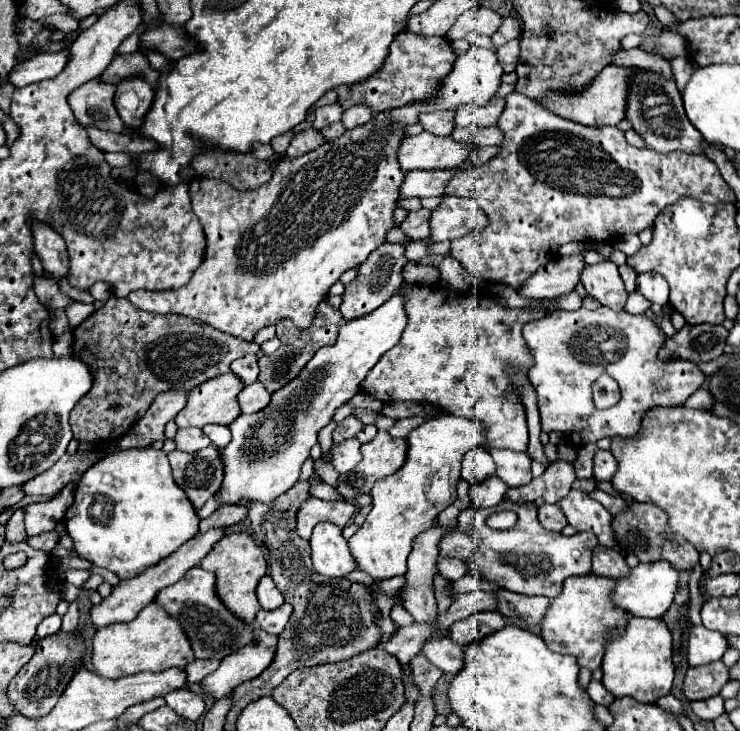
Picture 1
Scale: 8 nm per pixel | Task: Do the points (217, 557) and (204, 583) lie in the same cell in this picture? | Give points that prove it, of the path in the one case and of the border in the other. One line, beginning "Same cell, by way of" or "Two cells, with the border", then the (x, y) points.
Two cells, with the border (200, 565), (200, 568), (215, 574), (215, 593), (218, 595), (219, 601), (236, 618), (239, 618), (246, 624), (253, 625)

